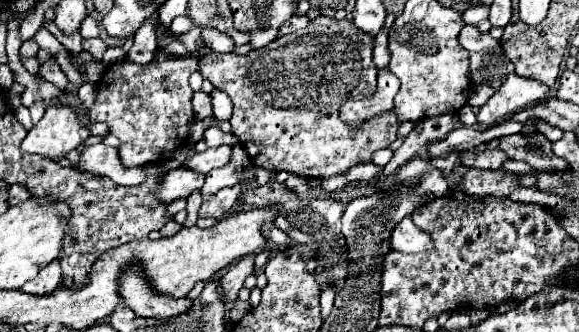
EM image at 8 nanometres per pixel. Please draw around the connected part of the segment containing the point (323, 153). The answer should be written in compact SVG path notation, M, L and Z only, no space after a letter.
M317 16L307 28L281 36L265 48L251 50L247 56L239 54L207 54L199 60L199 72L217 90L223 90L233 102L231 132L239 138L255 166L275 172L291 172L301 178L329 178L345 172L355 164L369 162L369 156L381 148L387 148L397 138L399 120L395 112L381 114L359 130L351 130L341 122L341 102L353 96L369 96L377 88L377 68L371 60L373 38L357 30L349 20L335 20Z

